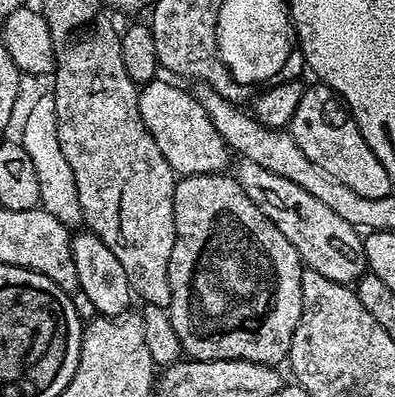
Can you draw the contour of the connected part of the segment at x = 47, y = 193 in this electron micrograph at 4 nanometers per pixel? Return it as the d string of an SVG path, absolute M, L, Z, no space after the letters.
M50 94L40 96L32 104L32 109L24 116L24 129L18 136L18 142L30 154L34 161L34 171L38 173L38 194L40 195L40 207L45 208L58 222L65 224L69 230L76 230L84 224L84 215L82 214L82 202L78 202L78 182L74 182L74 170L70 170L70 162L66 162L62 154L62 145L58 142L58 118L54 118L54 98Z

